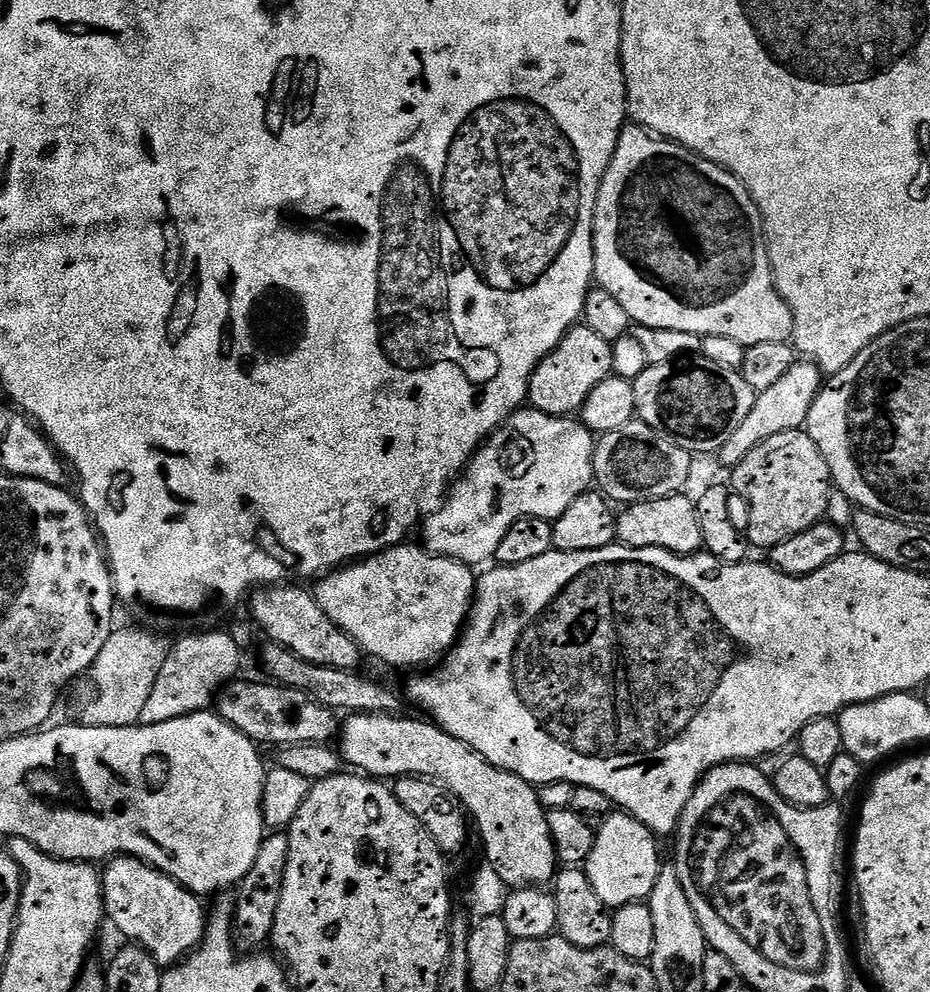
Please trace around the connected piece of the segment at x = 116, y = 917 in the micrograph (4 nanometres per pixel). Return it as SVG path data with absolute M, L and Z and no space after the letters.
M114 856L103 865L104 910L107 919L125 937L139 944L161 966L175 966L196 951L204 939L205 901L183 888L174 877L159 872L152 864L136 856Z

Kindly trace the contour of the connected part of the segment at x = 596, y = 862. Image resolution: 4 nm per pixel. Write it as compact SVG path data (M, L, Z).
M616 810L599 821L594 850L590 850L590 858L582 867L590 886L594 886L594 894L602 898L609 910L647 901L662 867L660 848L656 844L659 843L654 833L629 812Z

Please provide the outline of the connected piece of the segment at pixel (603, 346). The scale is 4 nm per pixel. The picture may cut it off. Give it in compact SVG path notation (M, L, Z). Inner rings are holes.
M577 326L558 342L558 346L534 370L528 387L527 403L539 412L551 416L571 417L590 398L590 390L608 376L613 375L612 345L606 339L594 334L586 326Z

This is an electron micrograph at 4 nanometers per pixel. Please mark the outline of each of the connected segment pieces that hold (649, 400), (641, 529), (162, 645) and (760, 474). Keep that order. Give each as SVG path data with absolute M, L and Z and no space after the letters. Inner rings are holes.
M689 354L670 362L649 364L648 368L642 370L642 374L638 374L638 378L632 381L632 389L636 402L636 416L639 420L654 430L666 433L693 454L719 453L721 446L730 438L730 434L734 434L734 430L742 426L758 395L754 390L750 390L746 378L739 370L718 366L718 362L710 362L710 358L702 354Z
M684 494L643 500L627 505L616 518L616 538L628 548L664 548L680 556L690 556L701 551L704 539L698 526L696 505Z
M117 627L91 666L92 688L96 693L85 702L78 716L79 723L89 724L91 728L131 728L139 724L169 647L169 641L152 632Z
M804 430L766 438L766 442L746 454L731 476L735 495L748 499L746 539L753 549L770 550L778 542L821 523L827 517L824 515L828 512L828 499L832 492L834 496L826 458L822 458L818 446Z

